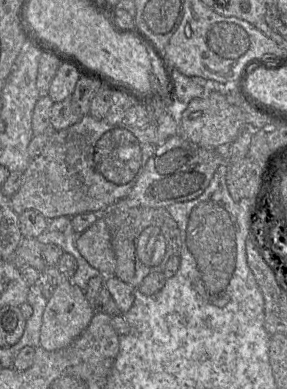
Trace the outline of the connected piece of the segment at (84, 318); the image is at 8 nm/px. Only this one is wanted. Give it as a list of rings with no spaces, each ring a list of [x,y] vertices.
[[[64,279],[47,300],[40,329],[40,346],[48,351],[67,347],[87,328],[94,313],[84,290]]]

